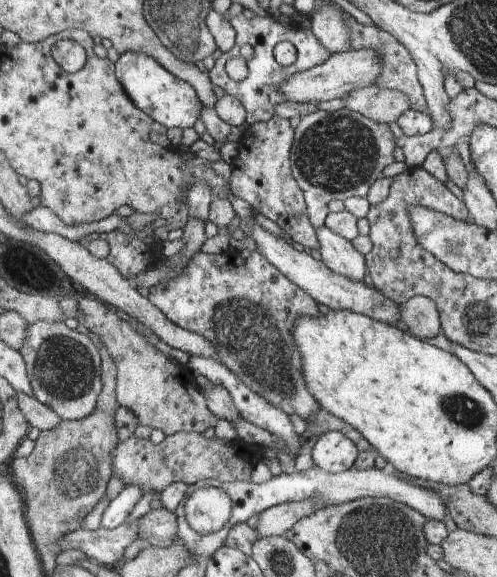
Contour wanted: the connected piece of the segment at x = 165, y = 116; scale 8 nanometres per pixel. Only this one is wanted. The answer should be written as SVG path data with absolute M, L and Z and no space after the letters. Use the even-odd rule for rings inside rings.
M128 51L121 54L117 60L119 81L126 90L126 94L144 111L155 123L169 128L193 127L193 123L199 117L201 111L201 103L197 99L195 88L187 85L187 82L180 80L167 71L166 67L158 62L153 56L147 55L145 52Z

